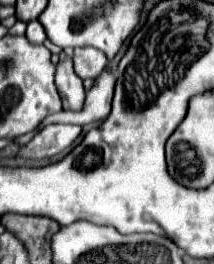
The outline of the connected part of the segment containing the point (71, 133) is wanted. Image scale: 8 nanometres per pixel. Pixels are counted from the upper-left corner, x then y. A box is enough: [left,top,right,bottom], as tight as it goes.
[19,124,81,160]

